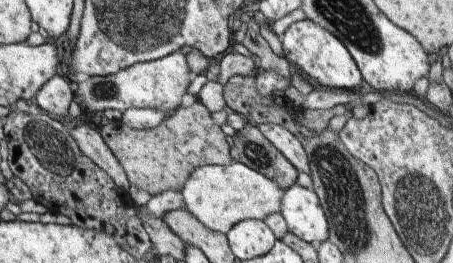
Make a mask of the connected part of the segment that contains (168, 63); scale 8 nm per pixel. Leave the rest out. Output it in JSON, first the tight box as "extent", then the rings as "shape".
{"extent":[72,51,191,115],"shape":[[[176,51],[161,59],[133,64],[113,75],[76,78],[72,86],[81,107],[90,112],[117,109],[123,113],[128,109],[149,108],[169,115],[190,100],[187,92],[191,74],[186,56]]]}

